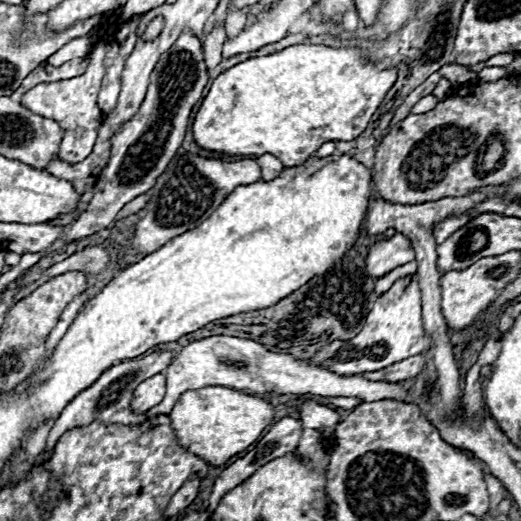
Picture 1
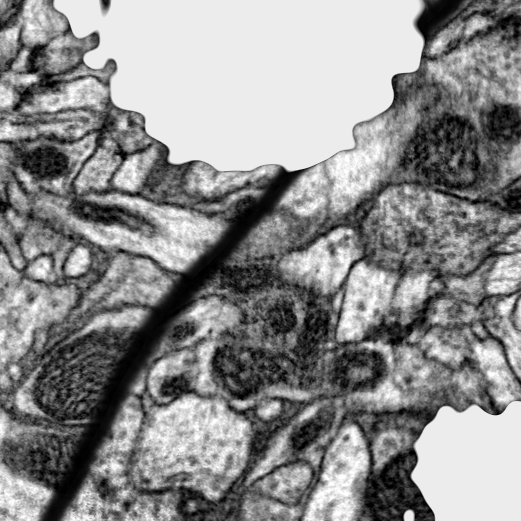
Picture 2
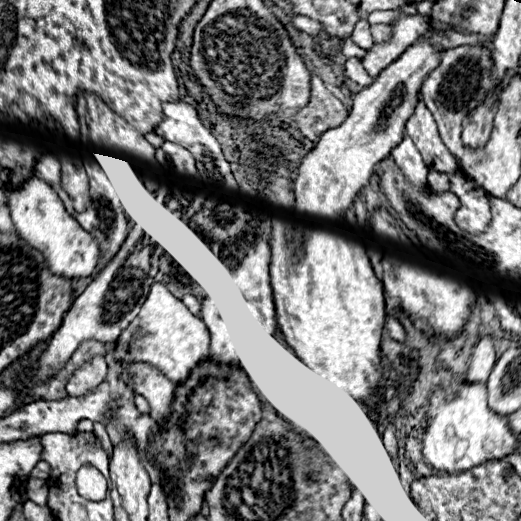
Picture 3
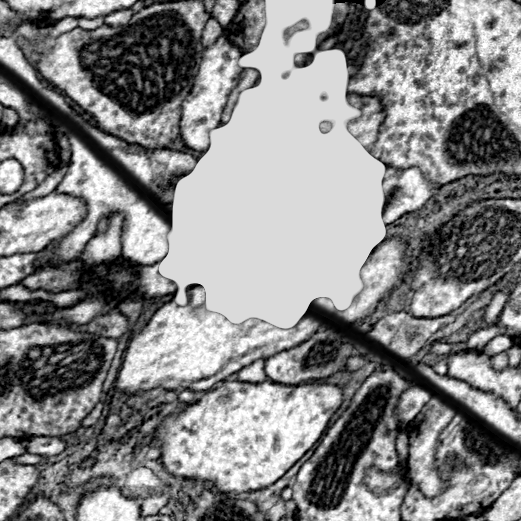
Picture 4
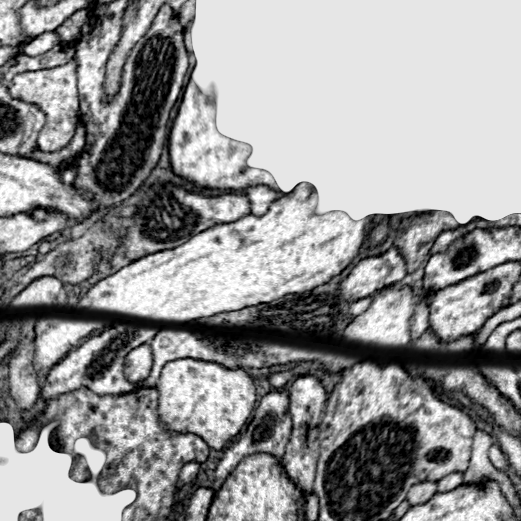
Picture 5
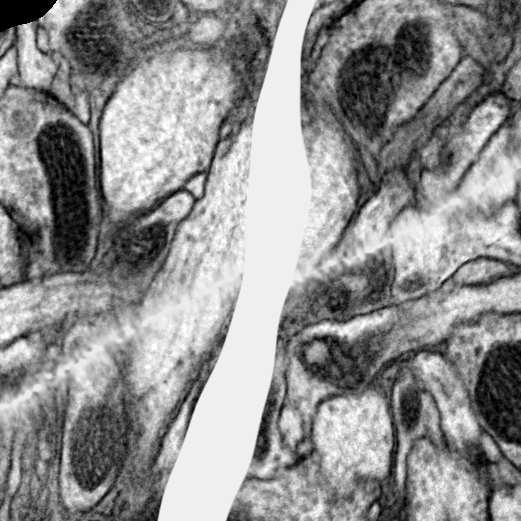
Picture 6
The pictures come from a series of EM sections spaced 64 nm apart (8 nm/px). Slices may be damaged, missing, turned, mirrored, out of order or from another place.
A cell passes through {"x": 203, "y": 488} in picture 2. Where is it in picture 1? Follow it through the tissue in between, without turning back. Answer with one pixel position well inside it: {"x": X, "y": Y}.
{"x": 217, "y": 422}

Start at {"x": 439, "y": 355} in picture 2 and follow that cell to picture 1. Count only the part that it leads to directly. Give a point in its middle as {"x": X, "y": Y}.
{"x": 403, "y": 370}

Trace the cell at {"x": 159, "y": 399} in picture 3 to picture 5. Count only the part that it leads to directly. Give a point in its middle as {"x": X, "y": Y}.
{"x": 480, "y": 251}

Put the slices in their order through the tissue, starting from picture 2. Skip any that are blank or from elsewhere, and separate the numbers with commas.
2, 3, 4, 6, 5, 1

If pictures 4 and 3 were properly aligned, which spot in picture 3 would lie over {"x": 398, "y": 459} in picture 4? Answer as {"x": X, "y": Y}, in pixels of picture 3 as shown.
{"x": 454, "y": 188}

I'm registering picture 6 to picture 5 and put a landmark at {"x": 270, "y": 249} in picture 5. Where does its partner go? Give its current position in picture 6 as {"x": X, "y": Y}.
{"x": 223, "y": 220}

